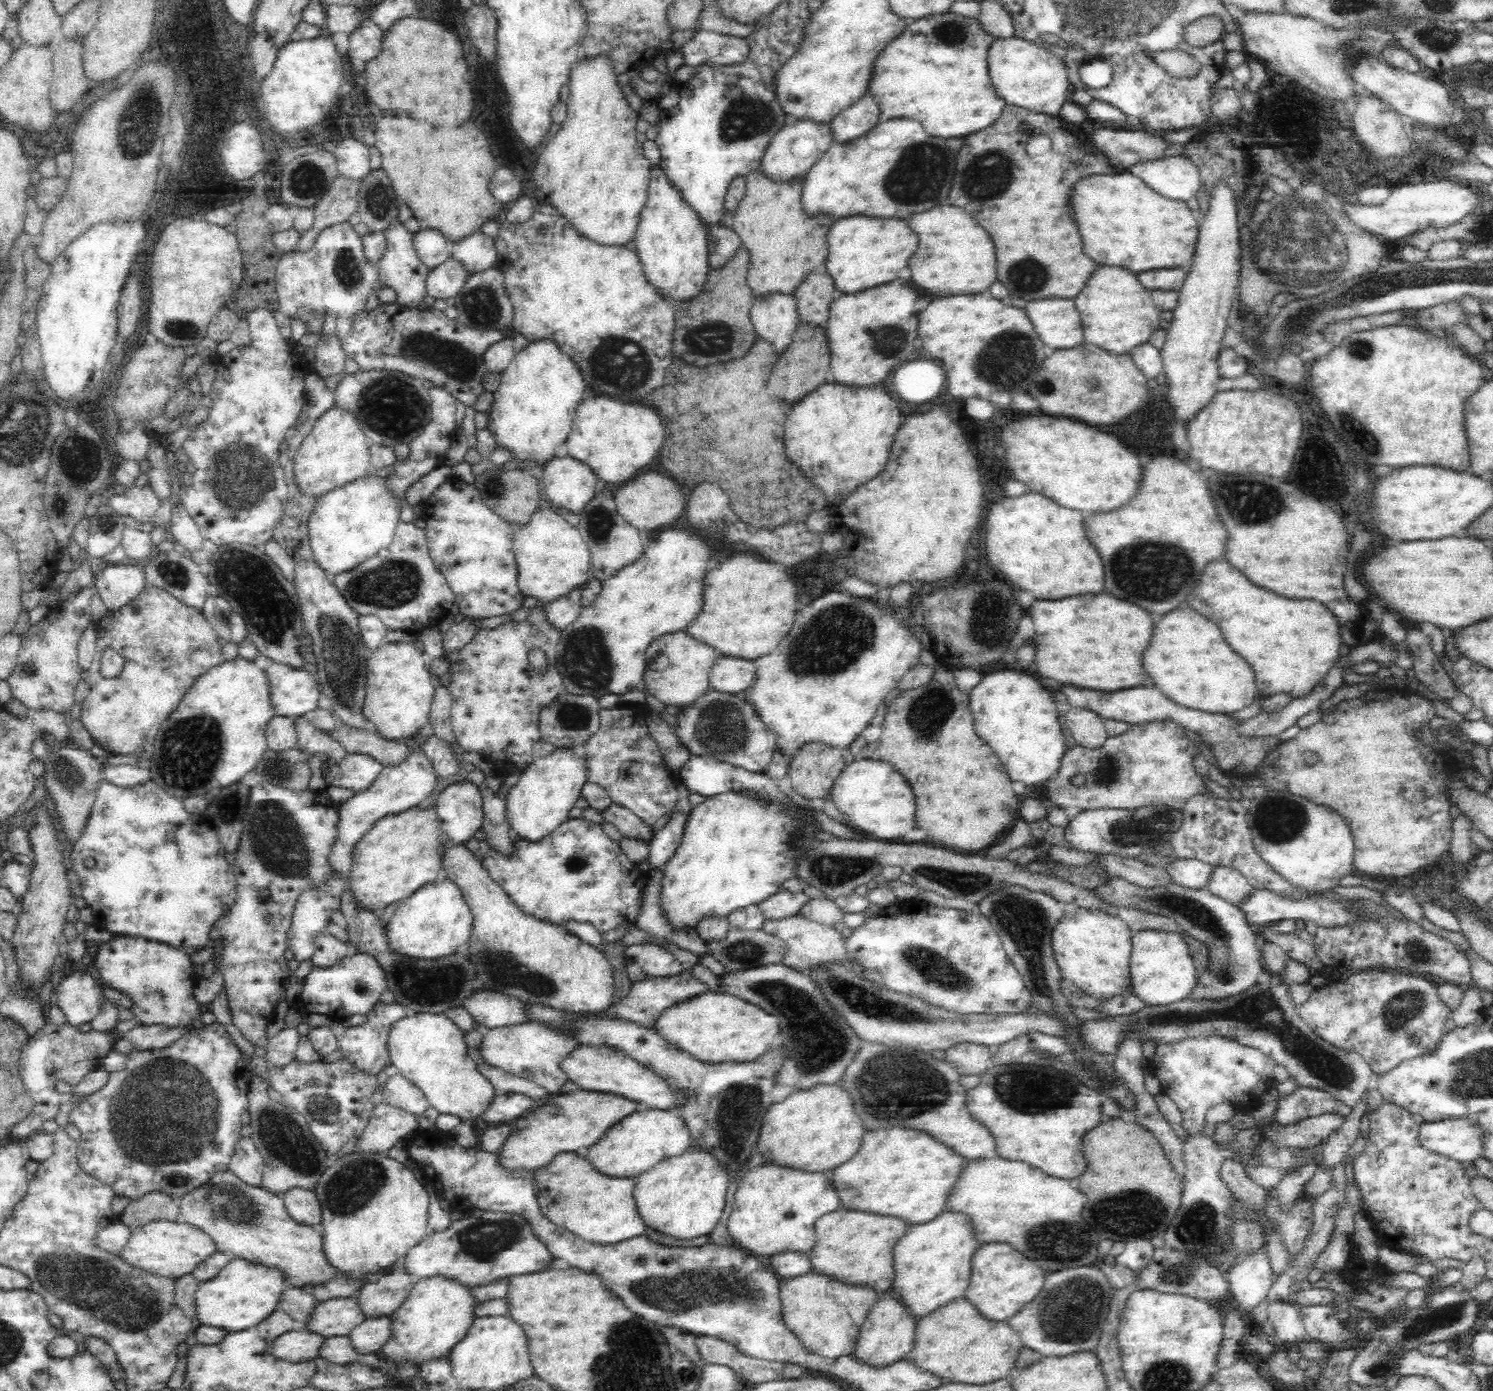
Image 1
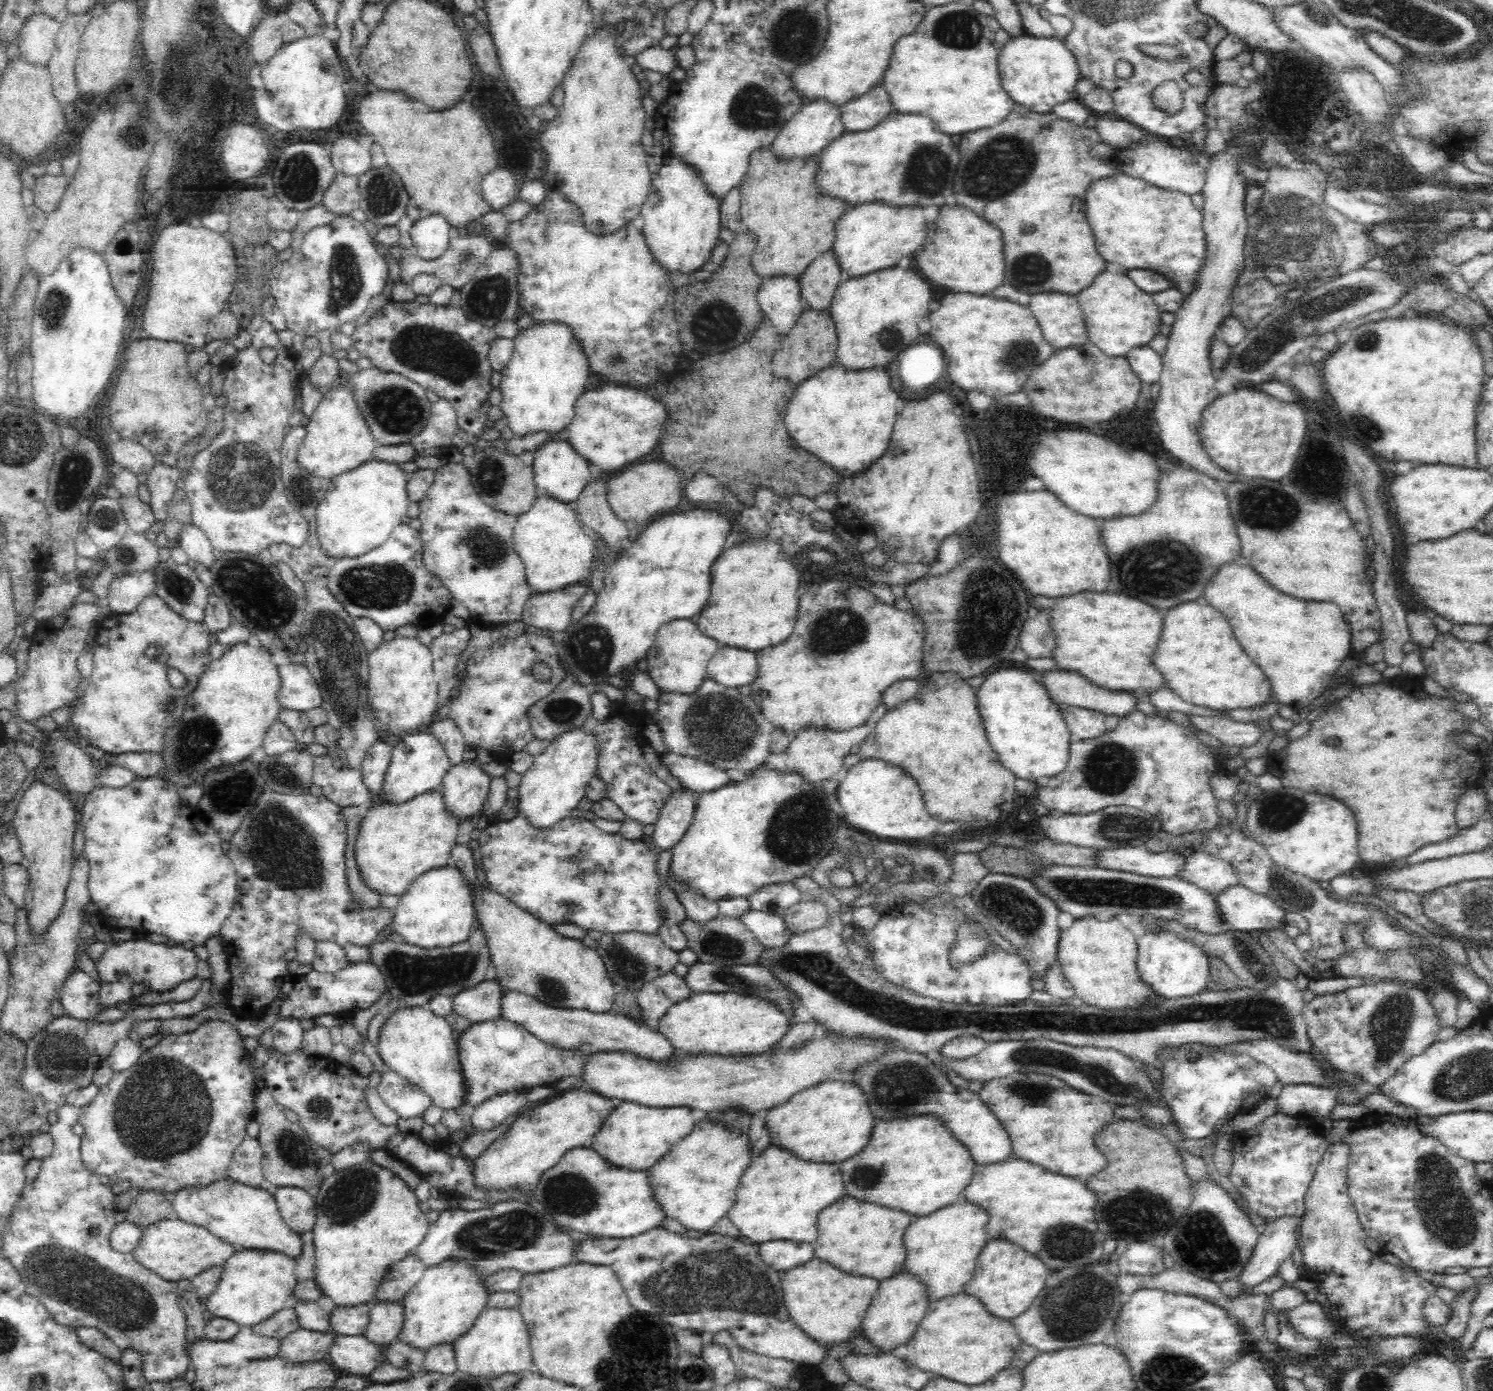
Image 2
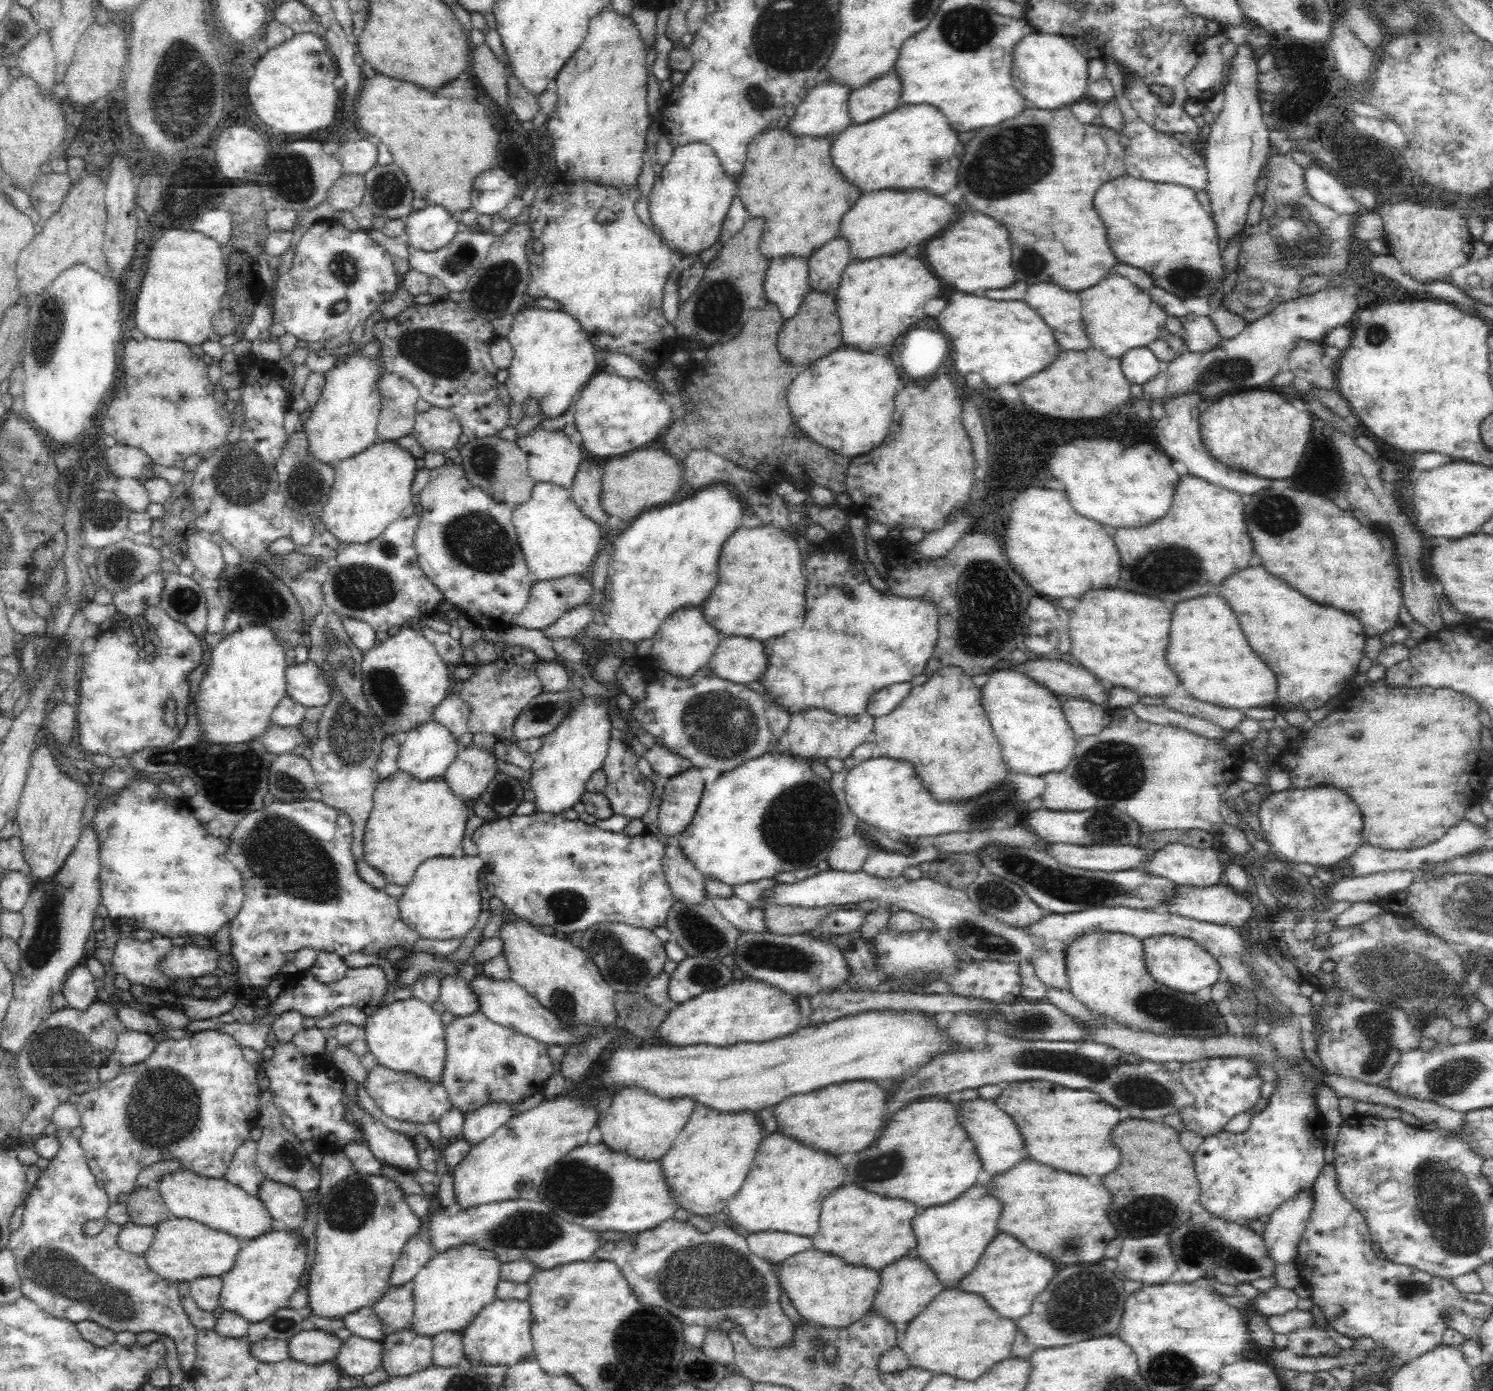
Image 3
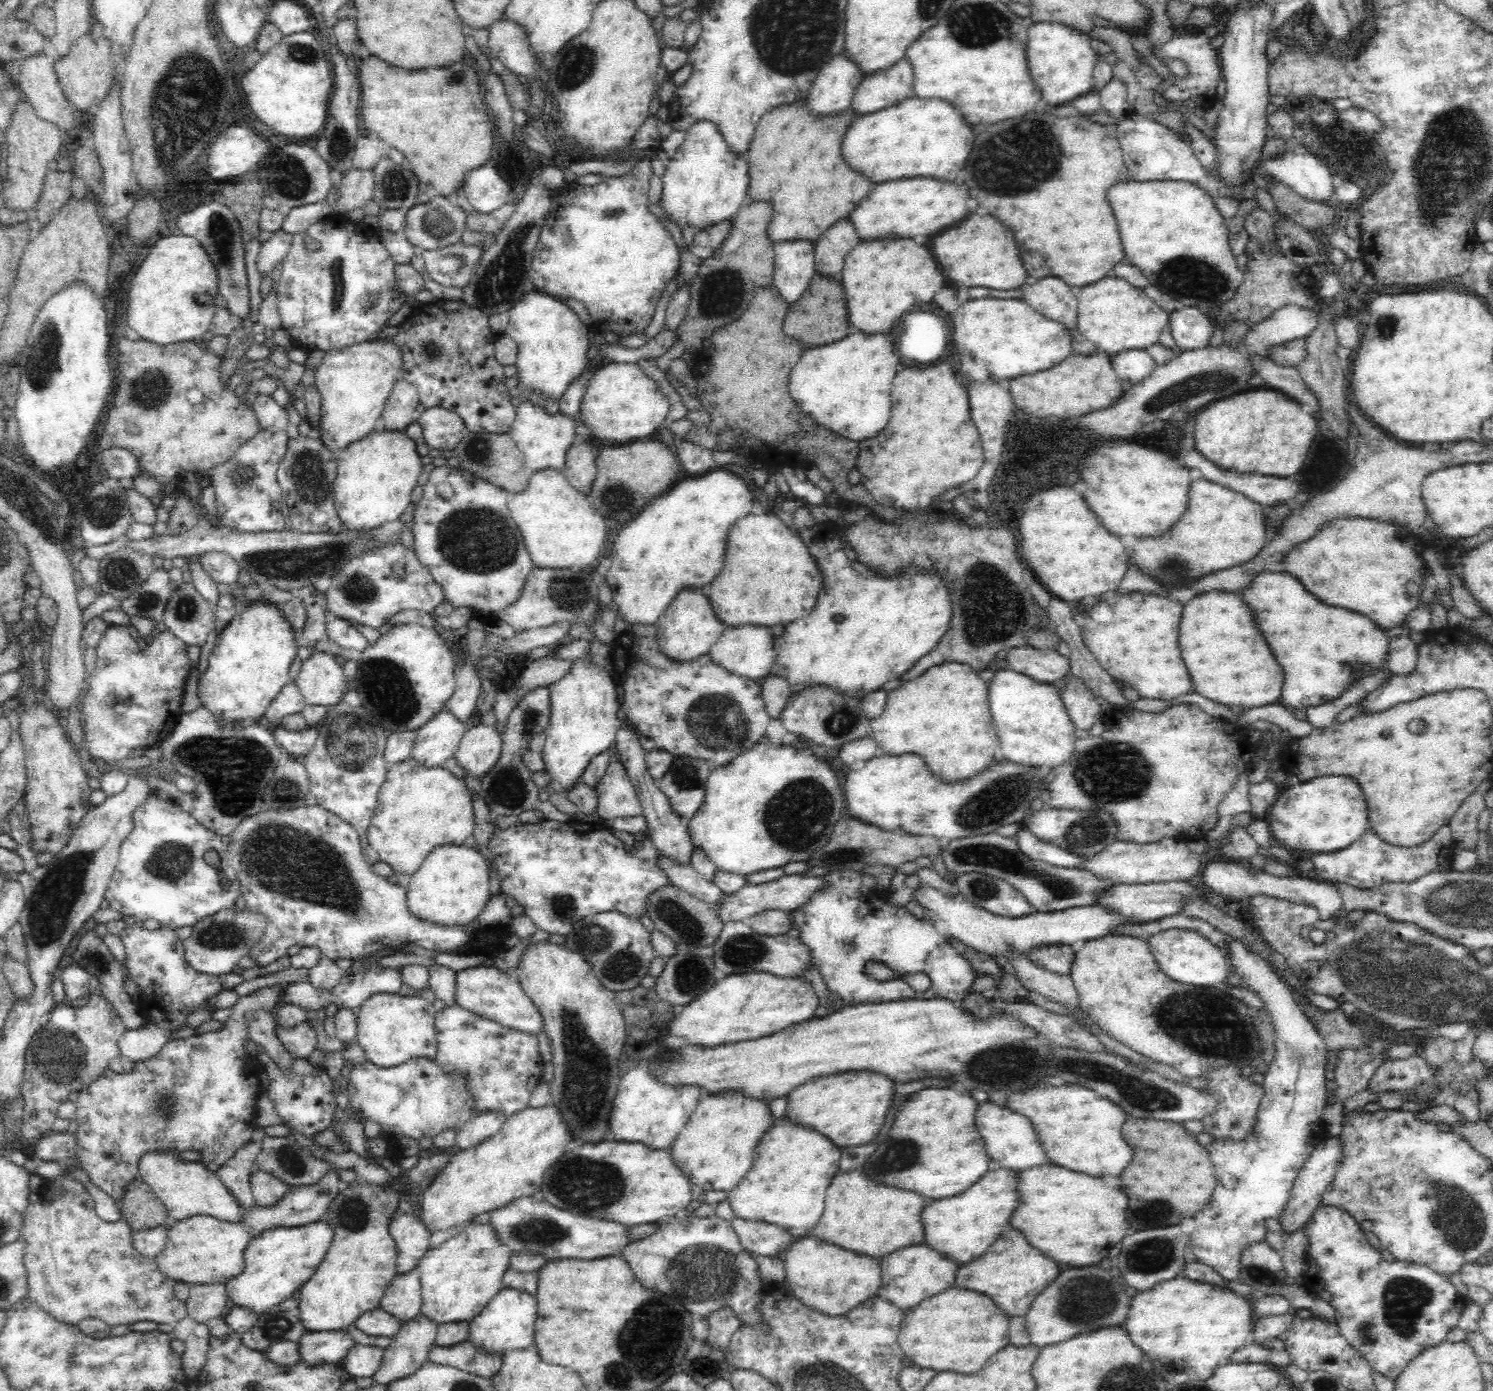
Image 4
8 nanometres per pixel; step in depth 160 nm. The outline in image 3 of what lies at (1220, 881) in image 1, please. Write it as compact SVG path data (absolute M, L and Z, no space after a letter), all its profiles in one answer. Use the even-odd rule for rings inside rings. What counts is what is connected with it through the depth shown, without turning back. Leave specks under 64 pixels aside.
M1168 844L1152 851L1154 860L1146 864L1148 873L1162 875L1181 886L1216 886L1224 868L1214 848Z

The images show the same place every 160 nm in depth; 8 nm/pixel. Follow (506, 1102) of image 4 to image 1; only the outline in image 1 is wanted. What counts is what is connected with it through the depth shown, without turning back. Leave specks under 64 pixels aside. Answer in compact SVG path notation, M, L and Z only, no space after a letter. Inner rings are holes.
M528 1021L524 1024L498 1026L488 1029L482 1035L478 1051L490 1065L535 1082L548 1096L559 1095L562 1093L562 1086L568 1082L559 1063L579 1046L579 1033L580 1027L576 1023L560 1025L546 1021Z

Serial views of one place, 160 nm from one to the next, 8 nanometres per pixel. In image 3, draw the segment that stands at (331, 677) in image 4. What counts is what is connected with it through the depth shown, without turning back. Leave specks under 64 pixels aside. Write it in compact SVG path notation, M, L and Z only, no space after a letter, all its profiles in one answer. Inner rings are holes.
M306 661L285 668L286 694L290 699L306 708L328 704L331 690L326 684L322 671Z

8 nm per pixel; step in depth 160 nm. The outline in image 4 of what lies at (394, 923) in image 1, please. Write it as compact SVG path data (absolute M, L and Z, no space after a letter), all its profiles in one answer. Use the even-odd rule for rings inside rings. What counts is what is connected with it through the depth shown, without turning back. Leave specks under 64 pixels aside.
M471 842L463 846L434 848L405 888L405 901L410 915L442 928L471 924L491 899L488 866L486 858L472 847Z

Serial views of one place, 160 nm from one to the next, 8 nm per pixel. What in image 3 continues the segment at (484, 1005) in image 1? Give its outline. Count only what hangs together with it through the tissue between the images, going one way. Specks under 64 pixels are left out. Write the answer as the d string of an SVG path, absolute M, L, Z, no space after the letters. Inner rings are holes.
M447 977L441 983L441 999L445 1010L455 1017L468 1016L480 1012L480 999L471 988L471 984L463 978Z

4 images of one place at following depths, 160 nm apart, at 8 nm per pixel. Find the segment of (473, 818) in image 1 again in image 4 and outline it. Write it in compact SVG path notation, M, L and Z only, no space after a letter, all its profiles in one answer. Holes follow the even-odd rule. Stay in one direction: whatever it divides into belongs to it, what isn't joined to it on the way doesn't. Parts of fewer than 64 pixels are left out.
M481 723L467 729L453 756L465 774L481 780L494 768L501 754L502 742L497 730Z

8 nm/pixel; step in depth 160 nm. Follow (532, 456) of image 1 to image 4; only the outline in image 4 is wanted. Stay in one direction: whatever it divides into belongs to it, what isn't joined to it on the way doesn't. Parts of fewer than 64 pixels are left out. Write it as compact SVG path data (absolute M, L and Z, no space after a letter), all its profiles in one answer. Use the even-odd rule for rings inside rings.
M530 290L524 300L518 300L516 306L509 310L509 325L504 334L510 336L517 344L516 380L518 380L518 390L528 390L537 388L544 394L552 396L552 400L560 400L572 380L581 376L582 372L590 364L591 353L588 351L589 336L593 328L588 327L570 307L566 306L562 300L539 291Z

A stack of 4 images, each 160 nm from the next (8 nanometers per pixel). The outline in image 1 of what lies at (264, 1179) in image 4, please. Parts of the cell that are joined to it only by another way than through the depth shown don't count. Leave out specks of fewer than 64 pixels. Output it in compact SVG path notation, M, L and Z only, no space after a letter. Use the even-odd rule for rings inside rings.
M290 1188L288 1192L280 1196L292 1219L300 1221L302 1224L321 1227L322 1207L319 1197L314 1194L313 1189Z

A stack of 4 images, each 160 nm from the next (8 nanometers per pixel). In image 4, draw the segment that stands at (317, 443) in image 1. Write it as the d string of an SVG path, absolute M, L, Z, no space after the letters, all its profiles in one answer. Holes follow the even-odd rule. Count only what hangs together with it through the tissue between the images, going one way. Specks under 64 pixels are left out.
M377 339L352 344L330 351L326 351L320 365L316 368L315 383L320 391L321 409L317 424L319 437L324 449L344 451L352 444L358 443L366 436L372 435L375 430L376 420L381 416L386 400L393 384L400 378L401 354L397 348L391 345L389 339Z

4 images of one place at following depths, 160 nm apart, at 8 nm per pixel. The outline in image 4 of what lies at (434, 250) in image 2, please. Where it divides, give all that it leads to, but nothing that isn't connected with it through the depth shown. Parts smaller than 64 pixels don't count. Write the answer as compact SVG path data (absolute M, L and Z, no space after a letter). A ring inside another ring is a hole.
M437 195L406 212L402 231L414 248L437 250L461 240L465 218L466 212L453 199Z

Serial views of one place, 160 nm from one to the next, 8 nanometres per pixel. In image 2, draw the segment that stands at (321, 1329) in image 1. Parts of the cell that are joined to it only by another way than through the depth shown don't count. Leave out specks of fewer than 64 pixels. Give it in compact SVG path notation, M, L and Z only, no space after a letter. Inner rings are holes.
M371 1304L335 1305L328 1317L329 1331L335 1335L358 1336L368 1324Z

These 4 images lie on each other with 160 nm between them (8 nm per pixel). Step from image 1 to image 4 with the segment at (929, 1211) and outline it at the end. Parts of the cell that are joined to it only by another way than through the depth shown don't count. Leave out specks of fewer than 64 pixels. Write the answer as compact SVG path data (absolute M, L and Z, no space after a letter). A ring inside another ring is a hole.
M959 1087L924 1088L912 1094L910 1100L900 1106L900 1112L887 1137L859 1170L885 1187L912 1190L926 1201L942 1200L961 1194L992 1168L984 1141L975 1129L974 1113L977 1104L969 1091Z

